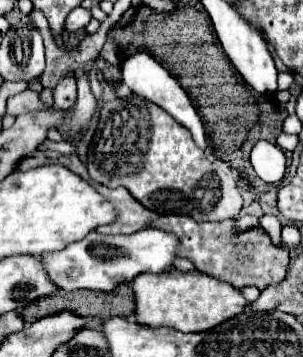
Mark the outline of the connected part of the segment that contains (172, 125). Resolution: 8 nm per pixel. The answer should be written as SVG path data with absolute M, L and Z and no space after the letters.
M132 94L130 98L114 98L104 102L98 116L98 126L92 136L86 160L90 178L110 188L124 186L140 204L160 214L184 214L196 222L220 222L238 218L242 208L242 196L236 186L238 174L226 162L216 158L210 150L200 150L188 130L180 126L166 110L160 110L154 102Z

